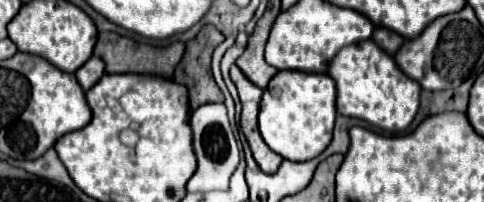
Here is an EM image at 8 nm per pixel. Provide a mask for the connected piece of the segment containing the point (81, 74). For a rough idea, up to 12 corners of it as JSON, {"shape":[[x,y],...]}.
{"shape":[[91,57],[75,75],[89,91],[105,75],[105,63]]}

